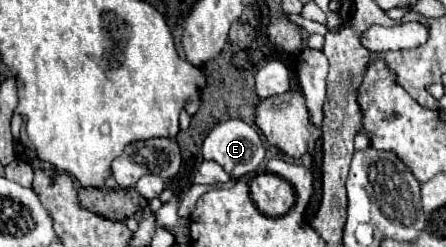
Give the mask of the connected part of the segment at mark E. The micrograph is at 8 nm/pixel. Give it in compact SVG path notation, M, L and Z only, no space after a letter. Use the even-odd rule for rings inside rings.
M227 119L227 121L217 123L209 131L209 135L205 137L205 143L203 143L203 157L209 159L209 161L219 163L235 179L245 177L249 173L255 173L255 169L261 165L261 161L265 157L265 151L267 149L261 141L259 133L241 119Z

